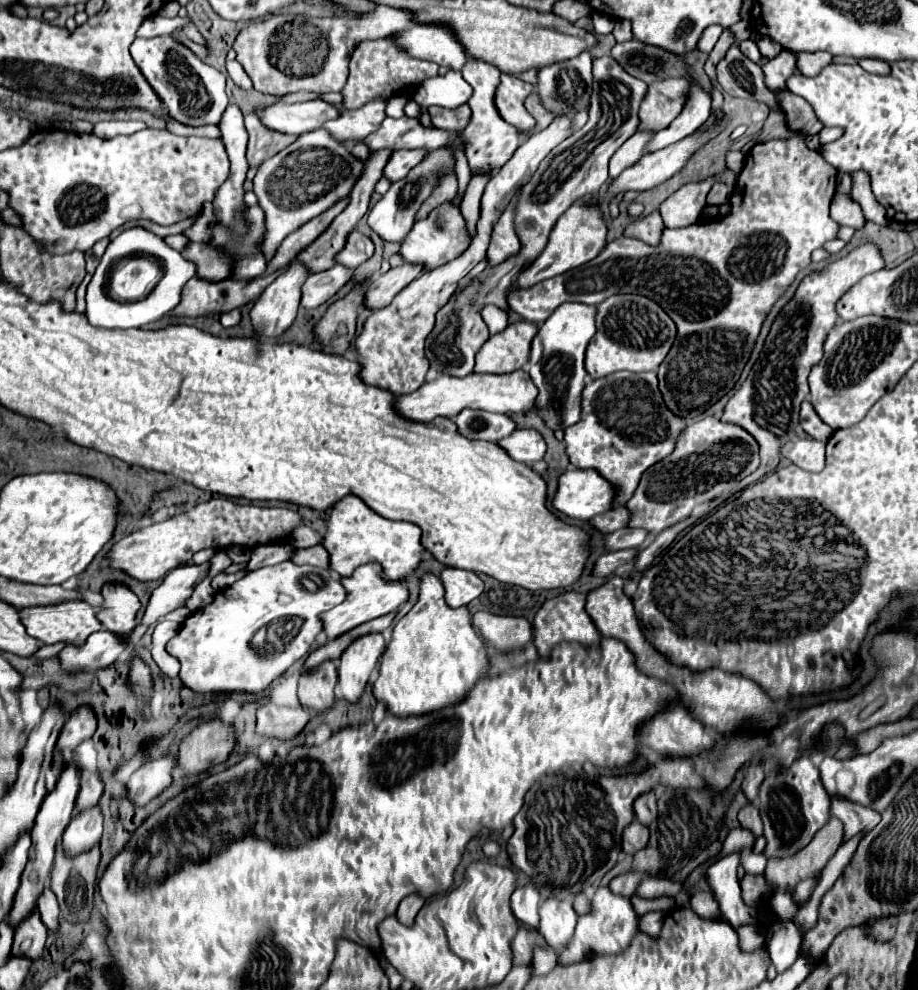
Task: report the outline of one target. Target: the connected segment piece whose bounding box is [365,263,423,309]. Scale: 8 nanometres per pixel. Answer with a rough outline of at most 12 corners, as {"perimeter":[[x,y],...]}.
{"perimeter":[[401,263],[369,283],[365,305],[381,309],[421,273]]}

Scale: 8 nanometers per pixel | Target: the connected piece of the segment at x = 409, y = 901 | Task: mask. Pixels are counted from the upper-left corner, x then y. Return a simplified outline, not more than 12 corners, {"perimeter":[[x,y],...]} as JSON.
{"perimeter":[[407,895],[397,907],[399,921],[411,925],[425,899]]}

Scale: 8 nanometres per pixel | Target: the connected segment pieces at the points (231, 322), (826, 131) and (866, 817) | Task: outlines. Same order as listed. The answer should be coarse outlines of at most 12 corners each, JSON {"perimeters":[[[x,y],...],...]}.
{"perimeters":[[[240,309],[219,316],[224,327],[232,327],[241,320]],[[823,127],[821,145],[837,141],[843,135],[841,127]],[[831,797],[831,815],[843,821],[845,841],[869,833],[881,821],[877,811]]]}

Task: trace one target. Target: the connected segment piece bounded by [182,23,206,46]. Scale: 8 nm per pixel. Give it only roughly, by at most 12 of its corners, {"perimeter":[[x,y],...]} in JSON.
{"perimeter":[[192,23],[182,29],[190,41],[206,46],[206,41]]}

